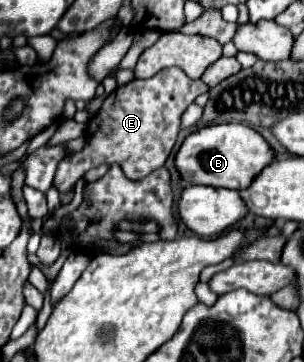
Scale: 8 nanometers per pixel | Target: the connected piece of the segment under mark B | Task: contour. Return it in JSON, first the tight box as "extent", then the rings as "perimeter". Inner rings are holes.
{"extent":[175,123,275,191],"perimeter":[[[243,123],[227,125],[209,125],[199,131],[193,131],[183,141],[181,149],[175,155],[175,165],[183,181],[191,185],[211,185],[243,191],[251,185],[253,177],[259,175],[267,165],[275,161],[275,151],[269,143],[251,127]]]}

